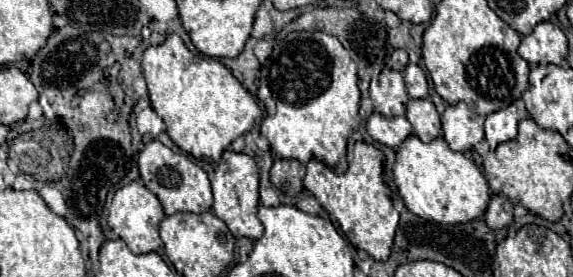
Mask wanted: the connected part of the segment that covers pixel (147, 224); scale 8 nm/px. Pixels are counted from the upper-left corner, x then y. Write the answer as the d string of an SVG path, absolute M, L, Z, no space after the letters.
M137 179L115 193L109 209L109 227L127 243L133 253L151 253L163 247L163 241L159 237L159 223L163 217L165 213L159 199L143 185L141 179Z

